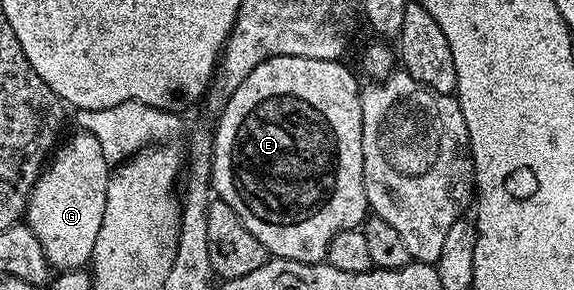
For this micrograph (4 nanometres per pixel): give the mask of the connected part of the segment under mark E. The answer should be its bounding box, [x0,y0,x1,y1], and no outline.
[212,57,370,265]

